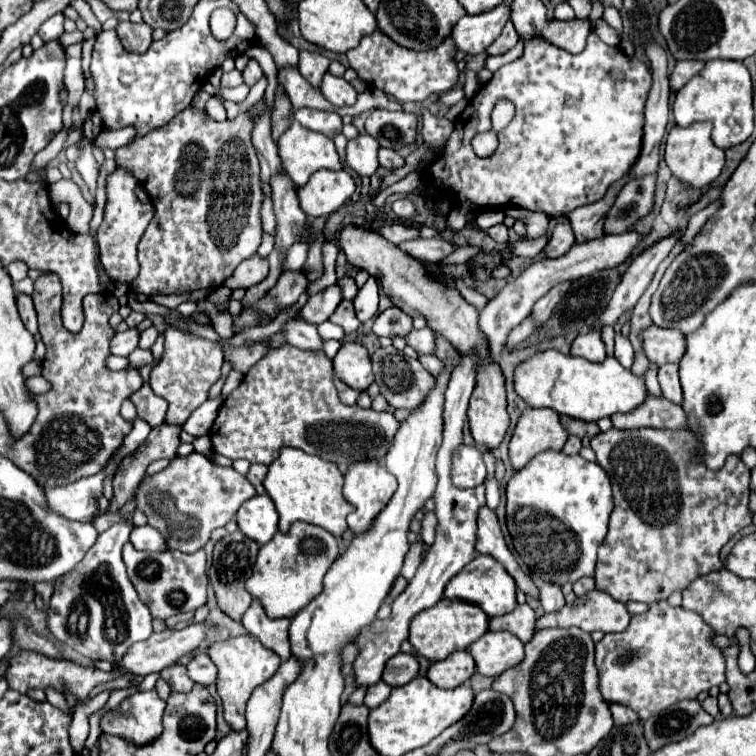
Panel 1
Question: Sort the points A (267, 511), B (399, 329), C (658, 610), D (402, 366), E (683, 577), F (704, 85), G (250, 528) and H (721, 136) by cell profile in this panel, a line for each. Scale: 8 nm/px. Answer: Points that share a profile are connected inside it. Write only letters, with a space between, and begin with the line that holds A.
A G
B
C
D
E
F H

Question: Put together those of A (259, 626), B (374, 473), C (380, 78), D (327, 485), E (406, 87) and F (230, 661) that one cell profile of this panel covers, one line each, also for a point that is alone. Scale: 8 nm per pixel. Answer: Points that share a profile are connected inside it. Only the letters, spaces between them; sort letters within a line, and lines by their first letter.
A
B
C E
D
F

